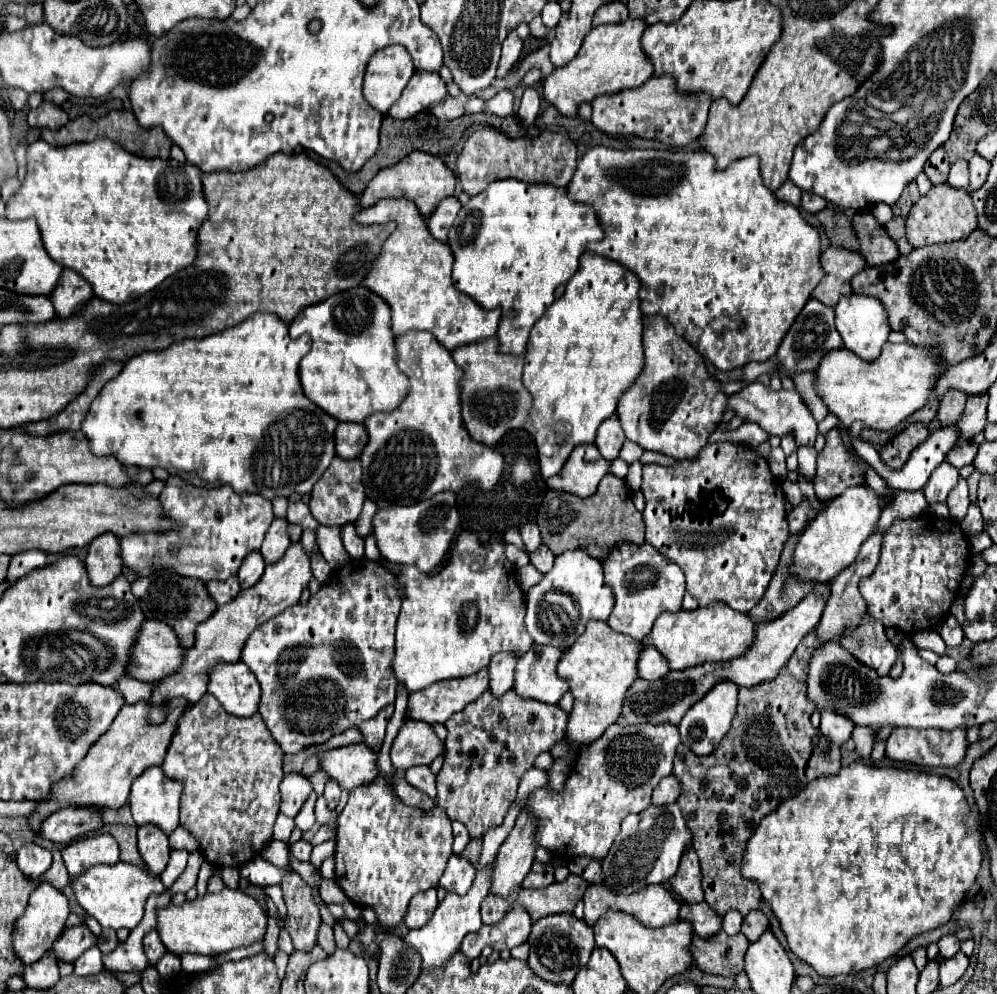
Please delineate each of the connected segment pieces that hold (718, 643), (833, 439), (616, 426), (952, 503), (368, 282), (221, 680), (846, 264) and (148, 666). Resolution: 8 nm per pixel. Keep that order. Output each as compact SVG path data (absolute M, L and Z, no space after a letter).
M724 602L696 610L678 610L676 614L660 614L650 632L650 642L666 656L670 670L686 670L706 662L728 662L740 658L756 640L756 624L750 614L732 610Z
M832 428L826 434L824 450L818 454L818 470L814 480L816 496L828 502L842 494L848 486L856 486L862 482L864 478L860 468L848 458L838 430Z
M610 416L608 420L604 420L600 424L594 444L598 446L600 454L606 460L618 458L618 452L620 452L620 448L624 444L624 432L622 432L622 424L620 424L618 416Z
M964 478L958 480L958 486L950 492L948 496L948 508L950 508L950 514L952 518L956 520L962 520L966 516L966 510L970 506L970 498L968 498L968 484Z
M380 200L372 208L362 210L356 220L360 220L360 224L372 224L378 216L388 216L386 220L394 220L398 226L386 240L376 268L364 278L364 286L390 304L394 334L428 330L448 350L494 338L500 324L500 310L484 310L474 298L454 286L454 254L448 242L440 242L430 234L426 218L418 212L416 204L412 204L412 200Z
M244 662L212 670L208 692L234 716L250 718L258 712L260 684Z
M830 246L822 252L822 266L828 276L814 288L812 298L820 298L828 306L836 306L842 294L852 294L852 278L866 268L866 260L860 252L842 246Z
M148 620L140 630L140 640L136 640L128 676L142 682L158 682L178 672L184 656L186 648L182 648L174 628L160 620Z

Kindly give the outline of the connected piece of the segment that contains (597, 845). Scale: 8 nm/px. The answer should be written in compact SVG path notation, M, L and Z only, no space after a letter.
M614 724L612 728L608 728L608 732L604 732L604 736L600 736L592 744L584 744L580 748L580 754L574 762L574 770L568 776L568 780L564 782L564 790L556 792L556 790L548 790L548 788L538 788L524 800L524 804L518 804L516 800L510 804L510 808L504 816L504 822L484 834L480 864L488 864L488 860L492 860L492 856L496 854L496 848L500 848L500 844L506 840L506 836L510 834L510 830L516 824L516 818L522 812L530 812L536 816L538 822L536 822L534 840L538 846L546 848L550 854L564 856L564 858L576 858L576 856L598 858L598 860L604 858L608 854L608 848L612 846L616 834L620 832L620 822L624 820L624 816L628 816L630 812L642 812L644 808L648 808L650 800L652 800L652 790L656 788L656 784L664 776L672 774L672 762L676 758L678 744L680 744L680 736L678 736L678 728L674 724L658 724L658 726Z

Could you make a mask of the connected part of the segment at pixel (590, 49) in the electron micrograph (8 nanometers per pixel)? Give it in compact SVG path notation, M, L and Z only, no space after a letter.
M630 18L620 24L592 28L586 34L578 54L562 68L556 68L552 76L548 76L548 80L544 80L544 98L552 106L556 106L560 114L572 118L578 116L580 104L592 102L596 96L606 96L642 86L652 76L652 64L640 48L640 36L644 28L646 24Z

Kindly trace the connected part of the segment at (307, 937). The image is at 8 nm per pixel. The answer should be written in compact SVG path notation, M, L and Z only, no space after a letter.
M288 872L282 880L284 900L288 906L286 914L286 932L292 938L294 950L312 950L316 946L318 928L320 928L320 912L312 900L310 886L296 874Z

